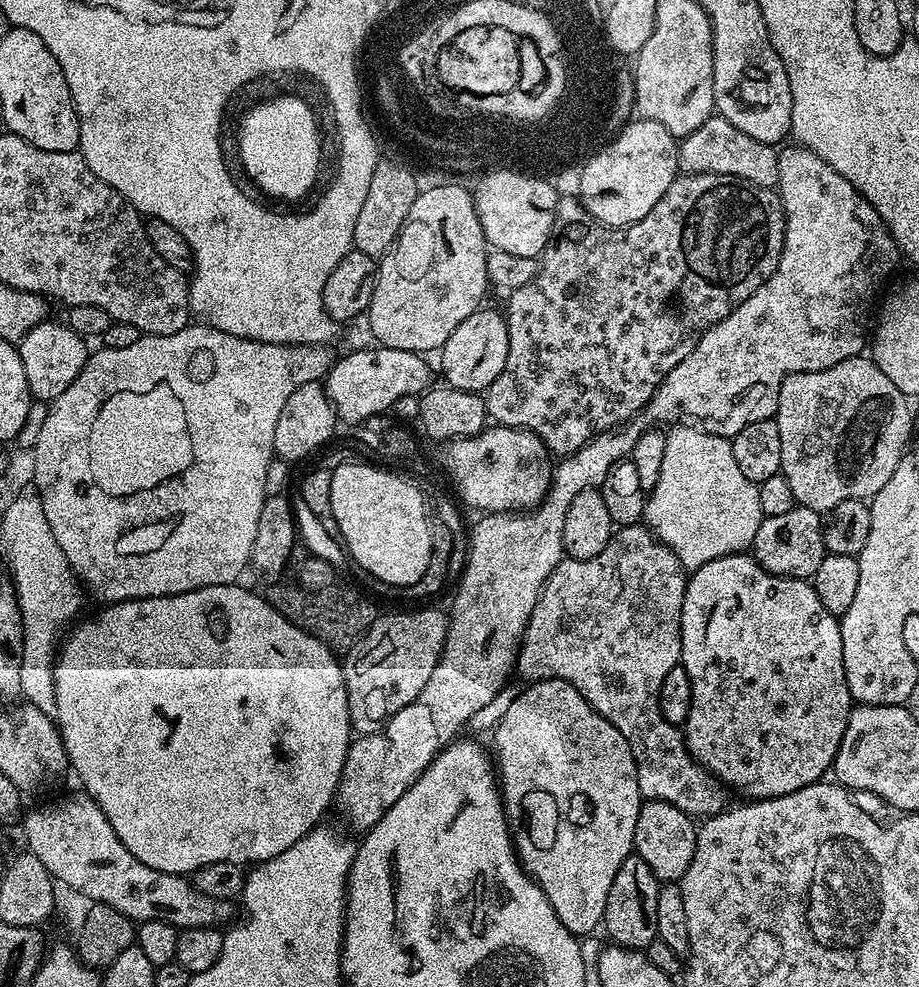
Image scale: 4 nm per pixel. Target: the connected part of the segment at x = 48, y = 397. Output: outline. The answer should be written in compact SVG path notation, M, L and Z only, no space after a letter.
M45 322L34 326L20 341L20 357L22 358L22 370L26 370L26 382L28 389L32 391L37 401L51 402L70 386L80 376L82 369L89 367L88 344L85 337L77 334L67 323L52 324Z

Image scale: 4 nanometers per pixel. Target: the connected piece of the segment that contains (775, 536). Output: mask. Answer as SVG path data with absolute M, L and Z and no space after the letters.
M796 505L787 514L764 517L764 521L758 526L758 534L754 534L750 552L756 563L770 574L785 576L791 580L810 580L828 552L821 513Z

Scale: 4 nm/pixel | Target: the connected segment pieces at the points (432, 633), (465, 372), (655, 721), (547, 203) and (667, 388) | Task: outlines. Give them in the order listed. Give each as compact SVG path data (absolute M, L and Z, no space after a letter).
M424 608L421 612L392 612L389 616L381 615L376 619L371 628L343 653L348 717L353 733L371 736L372 733L381 731L392 716L398 714L398 710L410 706L410 702L414 702L418 694L422 694L426 682L430 682L430 674L434 674L434 666L438 666L447 633L448 617L436 608Z
M488 306L481 307L466 322L446 338L443 348L439 349L440 364L444 367L447 387L466 390L477 394L483 393L502 374L502 366L506 366L506 350L508 349L508 321L503 315L491 312Z
M643 523L621 527L613 535L612 541L598 554L594 554L594 558L586 558L585 560L565 558L560 561L559 566L550 574L550 578L545 582L544 588L540 592L540 600L534 606L534 614L530 618L528 628L524 631L520 654L516 658L515 671L517 673L521 672L526 678L525 681L528 682L553 679L565 680L573 684L582 694L582 698L586 698L586 702L590 702L590 706L594 706L594 710L598 710L598 714L602 714L602 718L606 718L606 722L610 722L622 734L622 738L626 738L626 742L636 759L638 790L641 797L644 800L670 802L674 806L678 806L678 810L682 810L693 818L707 818L715 816L722 808L720 796L716 793L717 785L713 783L708 773L693 760L688 752L688 746L684 742L683 731L677 725L666 722L660 709L662 682L666 678L666 674L670 674L670 670L674 670L674 666L680 663L680 615L682 614L685 583L686 569L684 565L681 564L677 556L665 544L660 543L652 535L651 531Z
M485 171L479 179L474 184L474 203L484 239L492 248L506 250L506 254L539 257L552 238L558 193L540 176L523 180L498 171Z
M799 146L791 147L781 147L779 149L778 174L780 175L780 182L778 195L780 205L784 208L784 249L780 255L776 273L762 286L758 286L758 290L754 290L754 294L750 294L750 298L746 298L746 302L738 305L725 320L718 322L703 333L700 341L694 346L692 353L682 362L678 362L678 366L674 366L674 370L670 370L670 374L665 378L664 383L653 394L651 402L644 408L642 420L648 423L645 425L664 426L660 424L666 423L667 420L680 420L683 416L697 416L698 419L705 420L705 422L700 422L707 425L709 429L714 430L716 435L734 437L743 428L754 422L771 420L775 417L782 382L790 374L826 370L830 366L838 366L838 362L846 362L865 351L866 337L870 332L868 315L872 312L872 299L875 298L876 291L883 286L884 276L890 275L896 268L896 256L898 257L896 239L890 234L890 230L882 222L880 215L876 213L876 208L861 192L854 190L854 186L850 186L850 182L846 182L846 178L842 178L842 174L838 174L829 164L822 162L822 158L818 158L818 154L814 154L810 149Z

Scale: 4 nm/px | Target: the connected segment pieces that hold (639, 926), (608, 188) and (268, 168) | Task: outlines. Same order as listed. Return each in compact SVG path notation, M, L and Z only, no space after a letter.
M630 855L619 867L614 876L614 885L606 898L606 910L602 921L611 940L617 947L630 948L636 951L647 949L652 940L656 939L657 890L660 882L656 879L650 866L638 855Z
M636 118L633 124L632 121L625 123L611 142L591 153L583 164L584 169L580 172L579 195L582 197L584 207L601 224L607 224L610 228L625 228L628 224L646 218L646 214L654 210L658 198L662 198L662 194L666 194L666 190L675 182L680 168L678 140L670 134L670 130L666 130L666 126L653 120Z
M280 94L269 97L265 104L262 105L262 108L254 110L248 116L248 120L244 124L242 139L237 147L239 161L242 160L247 174L268 195L282 200L300 200L311 189L315 189L316 134L312 130L310 114L308 114L308 110L300 102L296 102L296 100L285 100Z

